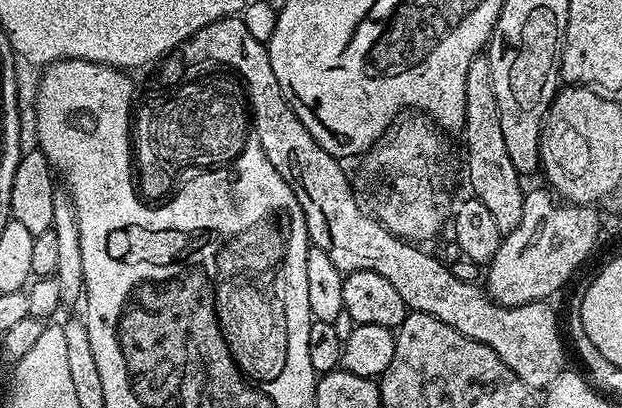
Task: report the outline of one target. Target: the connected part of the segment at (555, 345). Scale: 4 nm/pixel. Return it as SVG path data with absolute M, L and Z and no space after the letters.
M240 16L221 18L200 28L200 32L196 32L182 44L180 54L183 54L190 64L211 62L235 70L239 78L246 83L246 96L250 99L254 131L256 136L260 136L260 148L264 148L264 156L268 156L276 172L280 172L282 179L292 188L304 212L310 245L328 252L328 257L332 259L332 264L336 264L336 268L340 268L346 274L376 272L376 276L384 276L384 280L388 280L388 284L396 288L400 300L404 300L407 311L436 316L436 320L444 320L444 324L456 328L456 332L492 348L492 352L496 352L496 356L500 356L500 360L504 360L504 364L508 364L508 368L512 368L512 372L516 372L516 376L520 376L520 380L524 380L524 384L535 392L545 391L546 387L556 380L556 376L560 376L562 371L567 369L566 350L562 347L558 318L554 315L549 301L529 302L523 306L503 306L502 303L494 301L478 282L456 280L456 276L452 276L450 267L443 264L438 256L433 253L425 254L422 251L425 249L388 232L388 228L381 226L377 218L364 209L351 179L349 177L346 179L346 174L342 171L343 163L328 152L324 152L324 148L320 148L320 144L312 140L308 128L300 124L296 112L292 112L284 92L280 92L276 72L272 72L272 60L266 51L266 43L253 38Z

